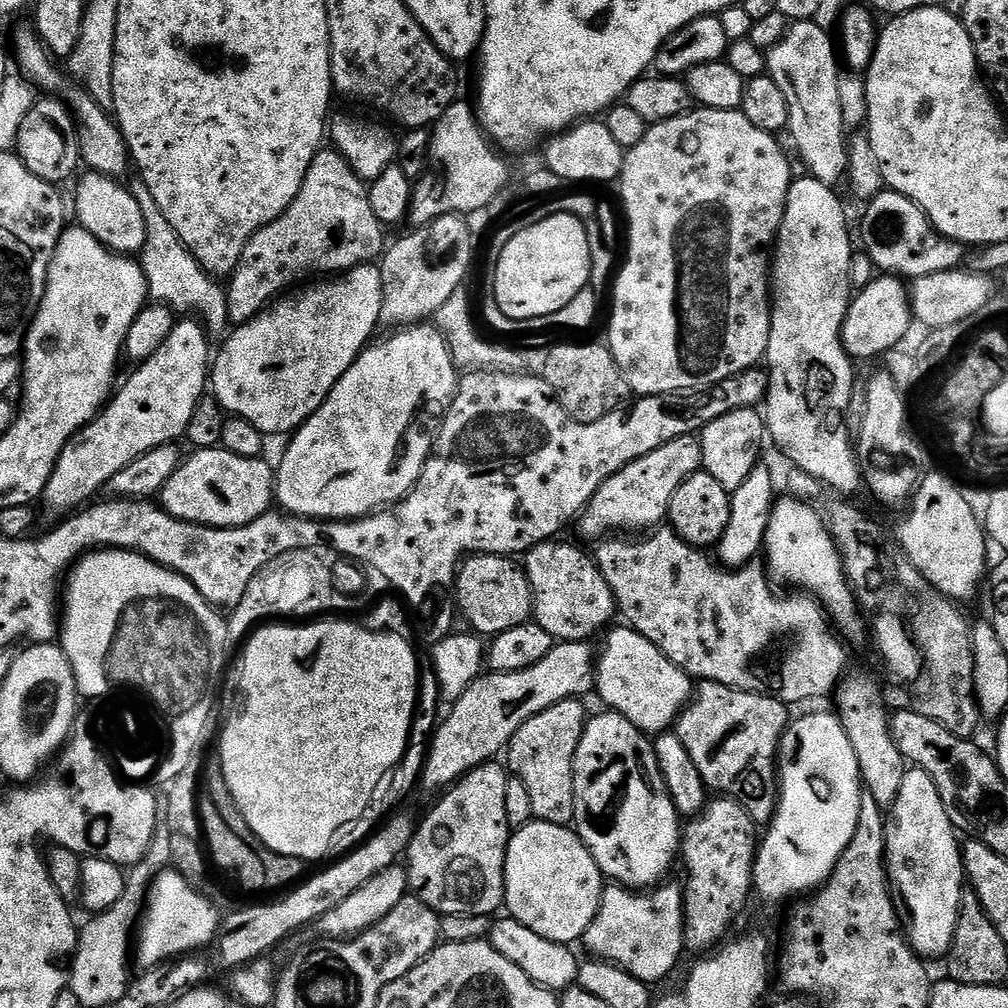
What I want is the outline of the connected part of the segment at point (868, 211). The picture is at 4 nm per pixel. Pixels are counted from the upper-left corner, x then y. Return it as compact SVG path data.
M881 190L872 197L871 200L867 201L863 205L864 213L860 216L860 240L862 243L863 251L867 252L868 256L871 258L872 263L876 265L877 269L884 274L895 274L901 278L915 278L917 276L925 276L926 274L932 274L934 272L950 272L961 267L960 259L963 258L964 252L966 252L965 245L962 245L957 240L951 240L945 236L940 235L939 230L933 226L933 224L928 220L928 216L922 211L920 207L913 202L911 195L902 193L900 190L888 190L892 192L887 192L887 190Z

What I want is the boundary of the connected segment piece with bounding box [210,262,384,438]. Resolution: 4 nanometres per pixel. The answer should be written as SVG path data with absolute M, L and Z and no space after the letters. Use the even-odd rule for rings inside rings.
M375 263L359 264L347 272L317 280L320 280L317 284L308 284L297 292L281 295L253 320L239 325L236 333L233 331L223 341L225 344L220 353L217 356L215 353L210 364L210 392L224 412L250 422L268 438L283 432L291 434L313 416L342 374L373 339L376 324L381 323L380 311L384 305L382 274Z

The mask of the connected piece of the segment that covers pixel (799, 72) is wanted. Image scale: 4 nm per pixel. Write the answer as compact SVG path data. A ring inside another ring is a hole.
M796 18L788 24L783 36L767 49L766 72L778 82L786 94L787 131L804 159L813 180L836 186L848 171L848 146L842 104L838 98L838 82L842 71L836 65L836 48L825 29L812 18Z

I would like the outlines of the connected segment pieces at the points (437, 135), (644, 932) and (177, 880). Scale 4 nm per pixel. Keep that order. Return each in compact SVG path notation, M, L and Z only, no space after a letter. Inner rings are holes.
M460 98L453 99L431 125L427 159L430 167L415 181L411 218L427 222L437 216L487 209L495 196L510 184L508 164L496 151L497 145L481 126L475 107L469 101L467 104Z
M679 883L667 884L653 887L649 896L639 896L639 891L628 886L605 887L598 914L582 937L582 944L592 951L589 953L620 965L649 986L668 975L686 952L686 945L684 893Z
M175 870L162 871L153 879L146 893L146 907L138 924L138 939L134 944L135 963L137 960L141 969L153 968L163 965L169 958L180 958L193 950L200 950L203 944L211 940L213 943L222 920L219 915L216 917L212 908L215 908L213 901L203 892L197 892L185 876Z

